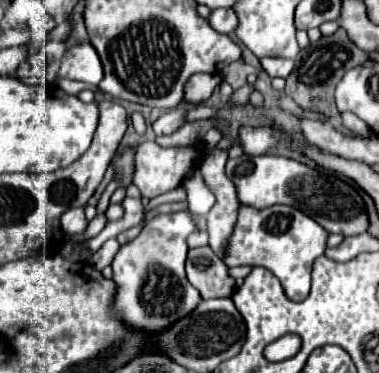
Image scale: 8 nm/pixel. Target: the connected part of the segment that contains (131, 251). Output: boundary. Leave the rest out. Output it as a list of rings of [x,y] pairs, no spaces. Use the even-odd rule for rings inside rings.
[[[190,210],[158,214],[148,220],[132,242],[118,250],[112,262],[114,282],[118,286],[114,310],[120,314],[120,318],[124,318],[124,322],[132,322],[132,326],[144,326],[144,330],[156,332],[196,308],[202,298],[200,292],[188,282],[184,272],[188,252],[186,238],[194,232],[198,232],[198,224]]]

